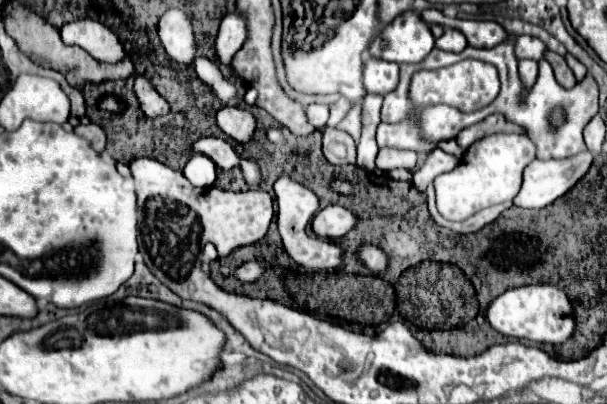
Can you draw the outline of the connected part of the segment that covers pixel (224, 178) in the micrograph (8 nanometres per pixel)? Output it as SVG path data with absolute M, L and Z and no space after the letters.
M232 168L228 172L218 172L218 178L216 178L214 186L222 188L222 190L232 190L232 192L248 190L248 186L246 186L246 182L240 174L240 168Z

